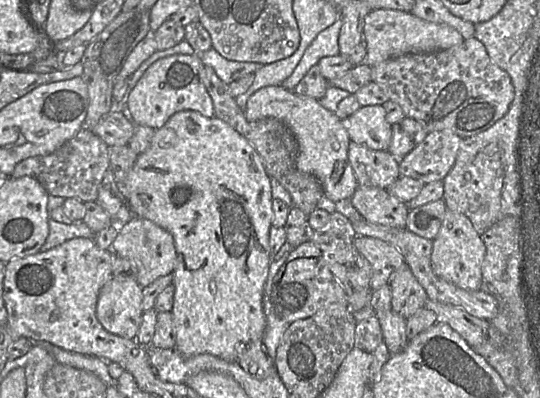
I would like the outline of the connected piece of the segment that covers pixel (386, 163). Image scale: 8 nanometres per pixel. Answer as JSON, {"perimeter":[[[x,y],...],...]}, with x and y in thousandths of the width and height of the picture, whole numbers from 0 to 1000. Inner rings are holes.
{"perimeter":[[[650,357],[644,402],[665,467],[720,475],[741,445],[739,402],[719,377],[687,377]]]}

